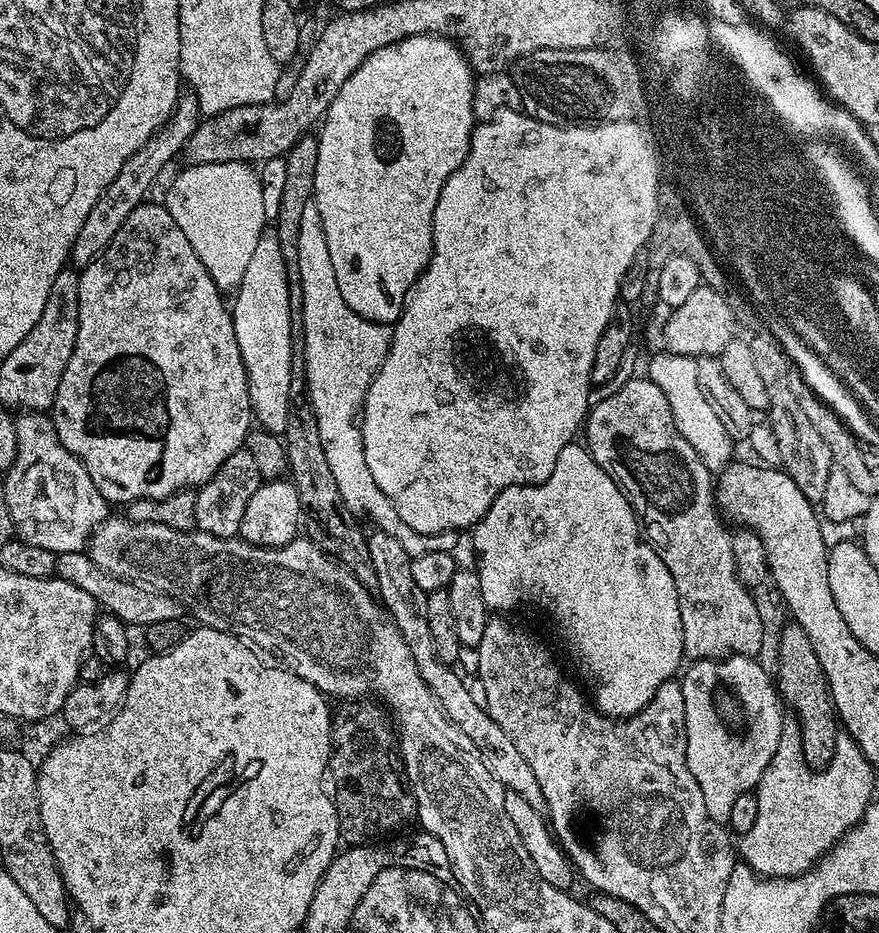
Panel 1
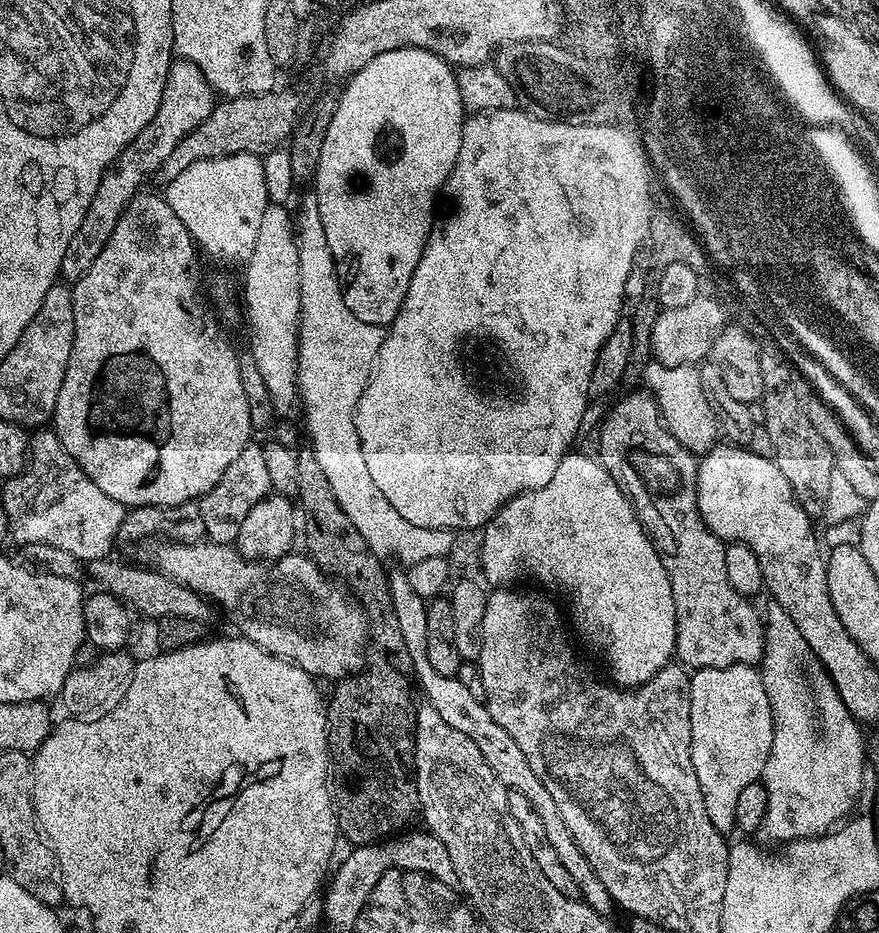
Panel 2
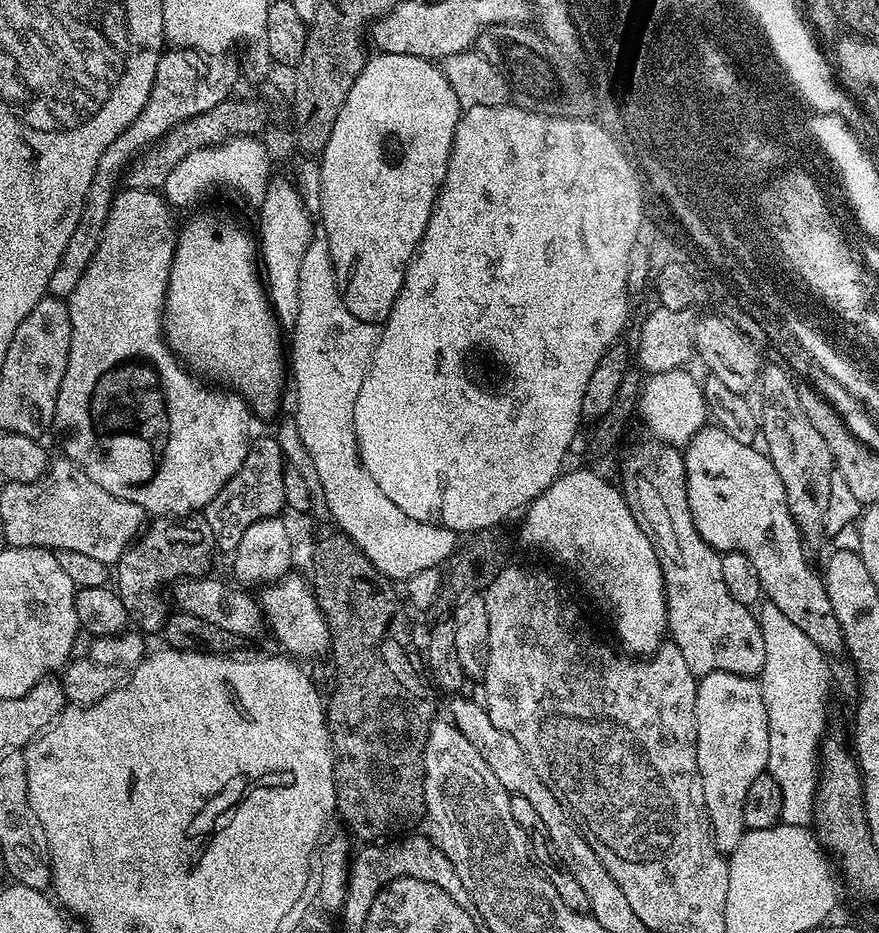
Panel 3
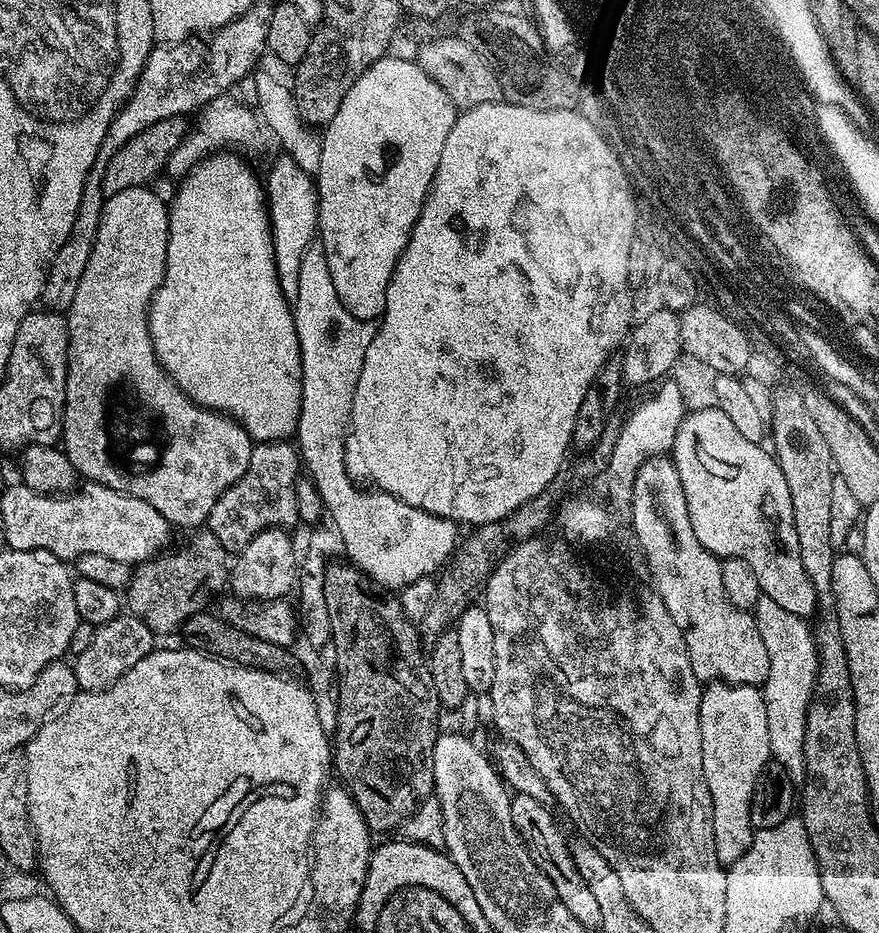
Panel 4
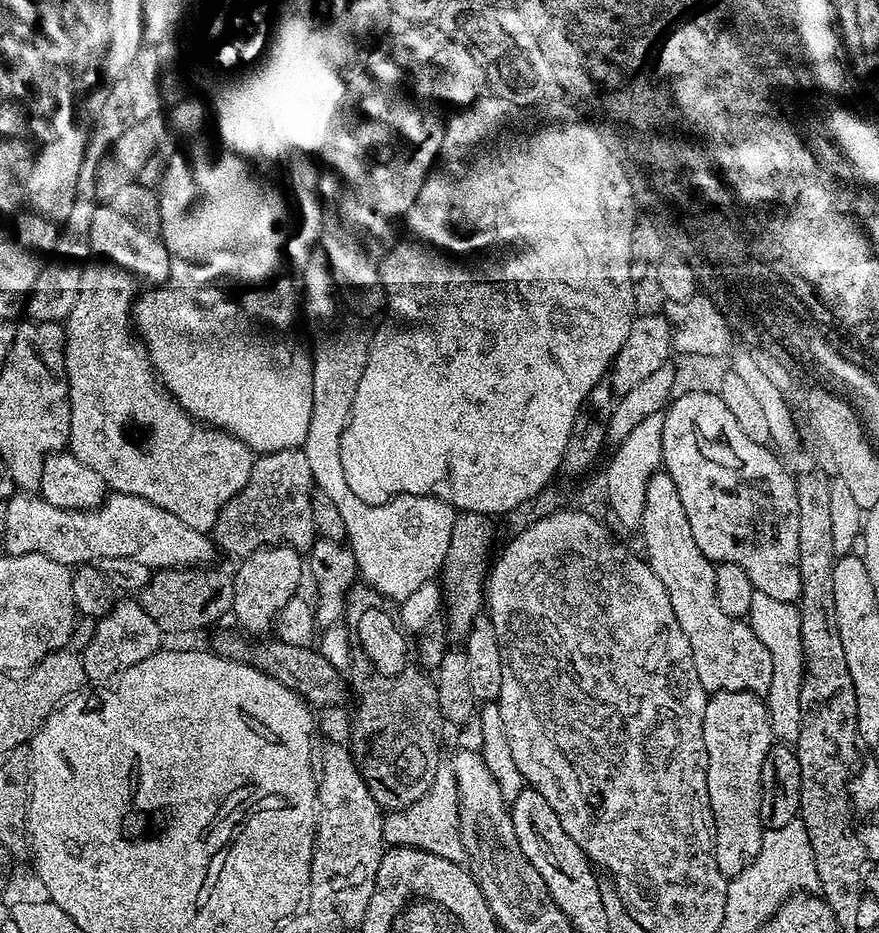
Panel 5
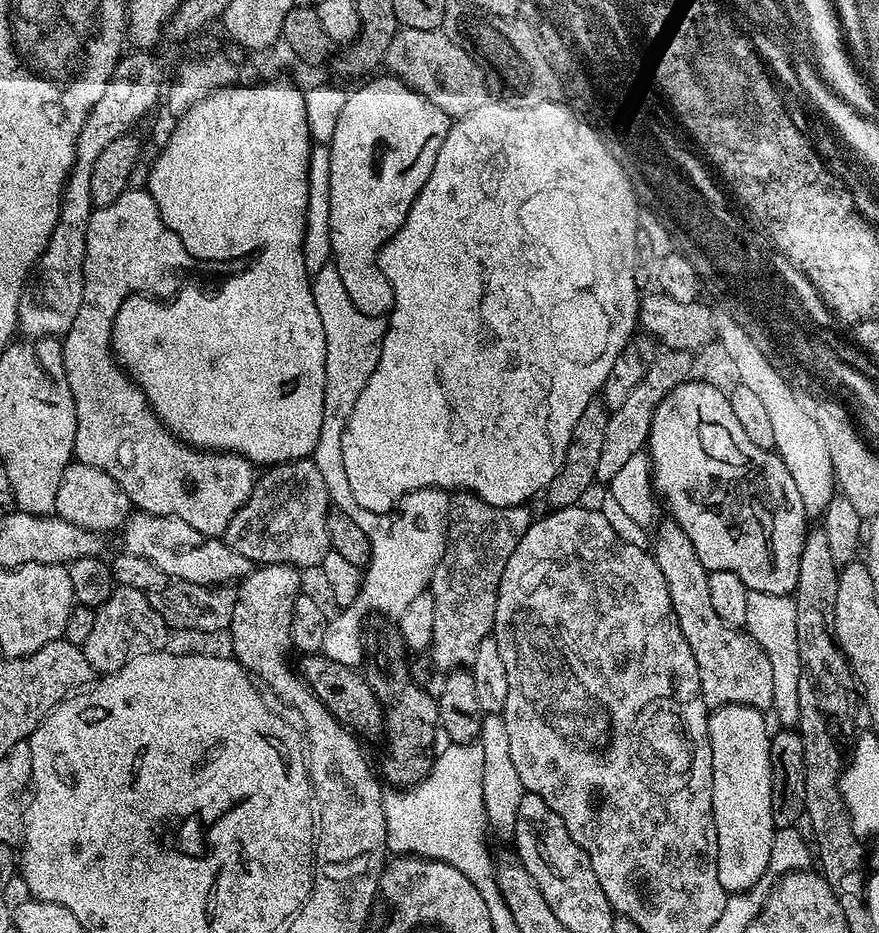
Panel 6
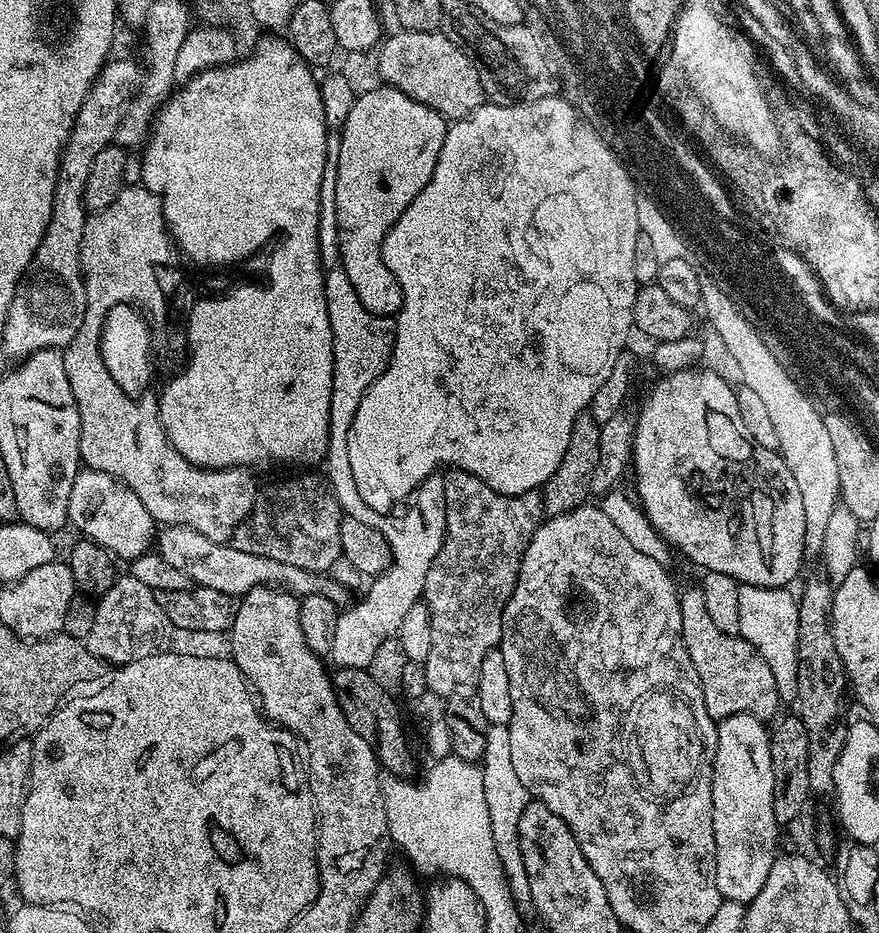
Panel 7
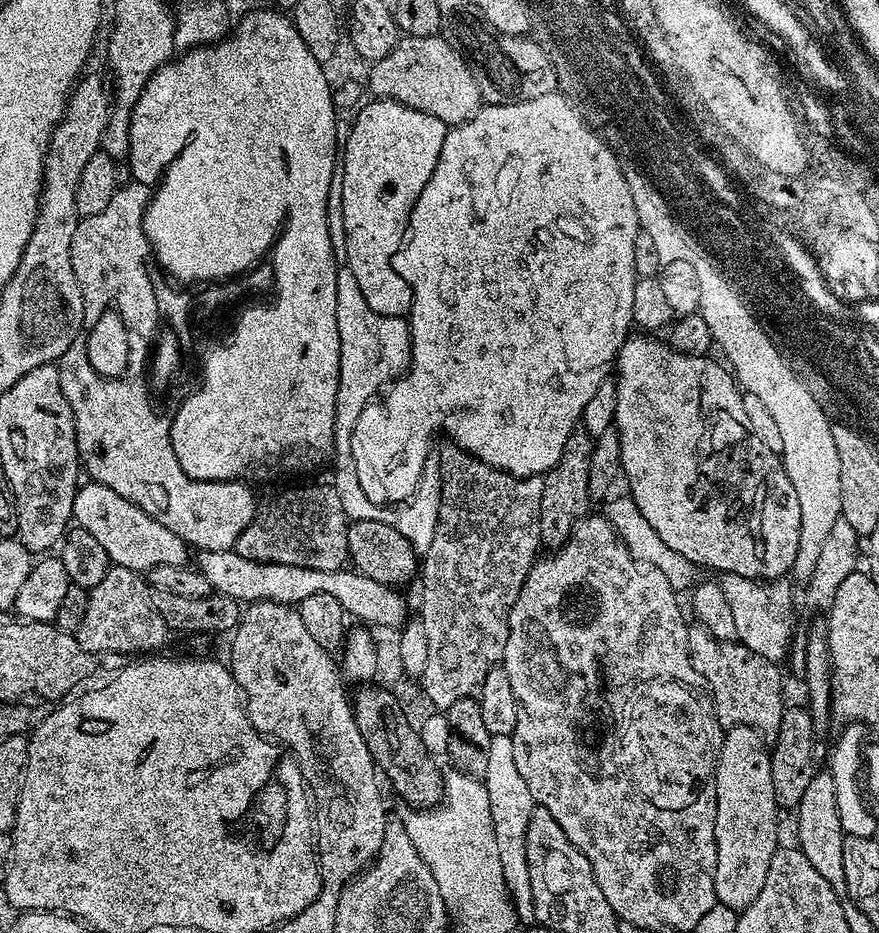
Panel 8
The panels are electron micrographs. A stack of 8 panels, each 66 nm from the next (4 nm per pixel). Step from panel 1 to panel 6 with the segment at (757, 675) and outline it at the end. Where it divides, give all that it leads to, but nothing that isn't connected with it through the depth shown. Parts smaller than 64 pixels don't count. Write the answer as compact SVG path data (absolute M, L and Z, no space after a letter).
M727 704L711 709L708 737L712 751L712 817L718 834L718 882L725 892L735 894L757 887L756 882L768 872L776 823L770 810L770 727L759 708Z

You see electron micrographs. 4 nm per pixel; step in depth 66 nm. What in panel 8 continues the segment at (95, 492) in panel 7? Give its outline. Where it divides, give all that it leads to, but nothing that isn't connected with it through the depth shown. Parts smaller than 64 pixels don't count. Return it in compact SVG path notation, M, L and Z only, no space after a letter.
M84 482L77 487L72 519L82 530L94 534L95 540L106 549L109 561L117 568L129 568L146 574L154 566L187 565L189 545L174 530L166 530L162 522L150 518L134 502L114 494L110 486Z

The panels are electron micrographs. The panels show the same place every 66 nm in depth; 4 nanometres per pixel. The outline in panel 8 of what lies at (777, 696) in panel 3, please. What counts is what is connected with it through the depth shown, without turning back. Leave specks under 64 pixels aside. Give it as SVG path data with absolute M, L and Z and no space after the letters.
M724 574L719 577L718 583L722 586L722 594L726 594L726 602L730 602L730 610L734 610L736 640L754 650L754 654L762 654L762 658L780 662L792 644L792 623L796 620L796 612L792 609L793 581L781 578L761 582Z

